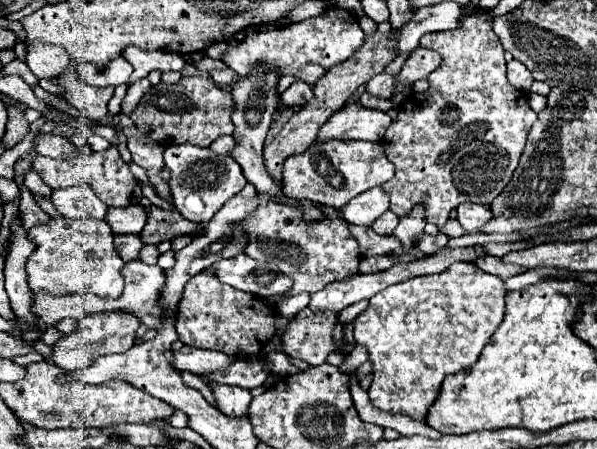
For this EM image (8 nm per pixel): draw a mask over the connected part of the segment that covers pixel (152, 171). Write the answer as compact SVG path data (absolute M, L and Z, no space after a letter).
M128 138L128 150L132 152L132 160L136 164L140 164L142 168L148 170L148 178L154 184L154 190L158 192L160 198L168 200L170 188L166 186L166 182L158 176L158 170L164 166L162 160L162 146L154 144L154 142L140 142L138 138Z

